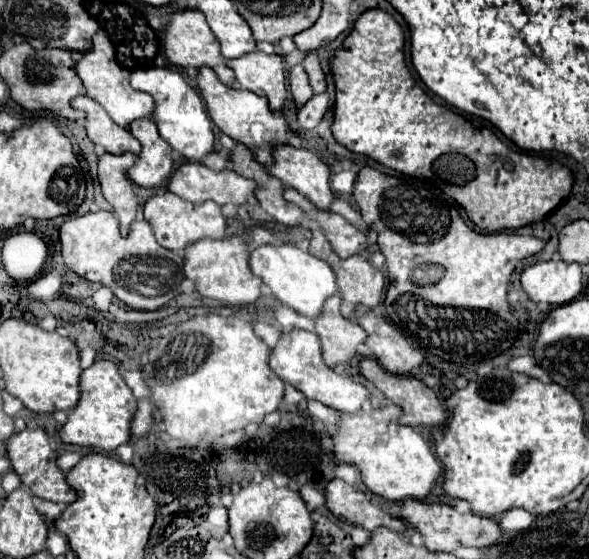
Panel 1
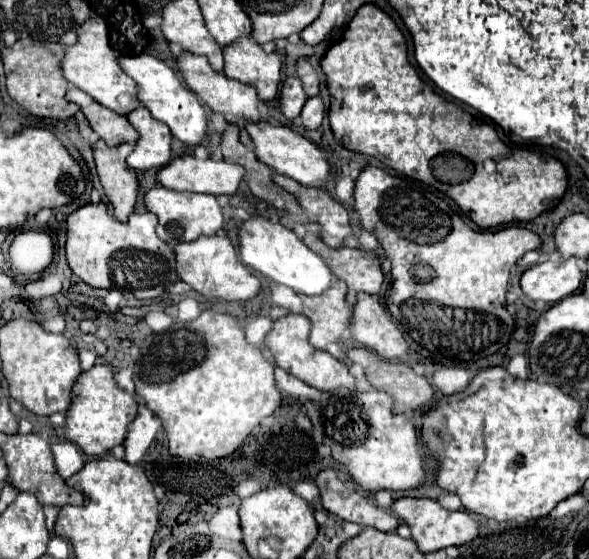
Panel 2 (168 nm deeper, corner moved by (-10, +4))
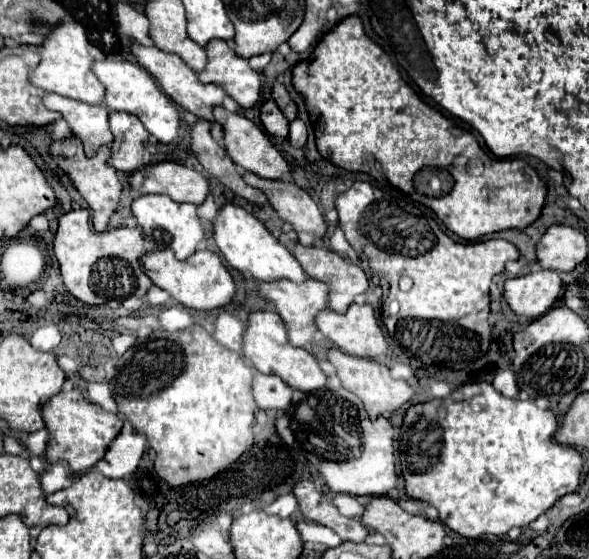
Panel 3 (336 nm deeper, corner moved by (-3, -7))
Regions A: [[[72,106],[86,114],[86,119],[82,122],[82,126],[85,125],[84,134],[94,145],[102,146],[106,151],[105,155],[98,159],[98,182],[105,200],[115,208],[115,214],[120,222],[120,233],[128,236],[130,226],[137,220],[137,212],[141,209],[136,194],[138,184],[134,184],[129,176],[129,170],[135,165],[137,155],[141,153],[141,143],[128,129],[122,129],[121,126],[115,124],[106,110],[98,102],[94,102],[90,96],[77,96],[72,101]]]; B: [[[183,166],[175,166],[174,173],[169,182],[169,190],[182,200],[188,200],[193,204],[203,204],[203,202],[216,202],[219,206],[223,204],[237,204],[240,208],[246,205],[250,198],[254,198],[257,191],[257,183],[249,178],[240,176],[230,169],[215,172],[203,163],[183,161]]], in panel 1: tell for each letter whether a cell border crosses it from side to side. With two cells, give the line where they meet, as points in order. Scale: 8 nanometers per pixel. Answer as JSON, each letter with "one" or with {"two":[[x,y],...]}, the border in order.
{"A":{"two":[[106,153],[118,154],[130,151],[136,155]]},"B":"one"}

